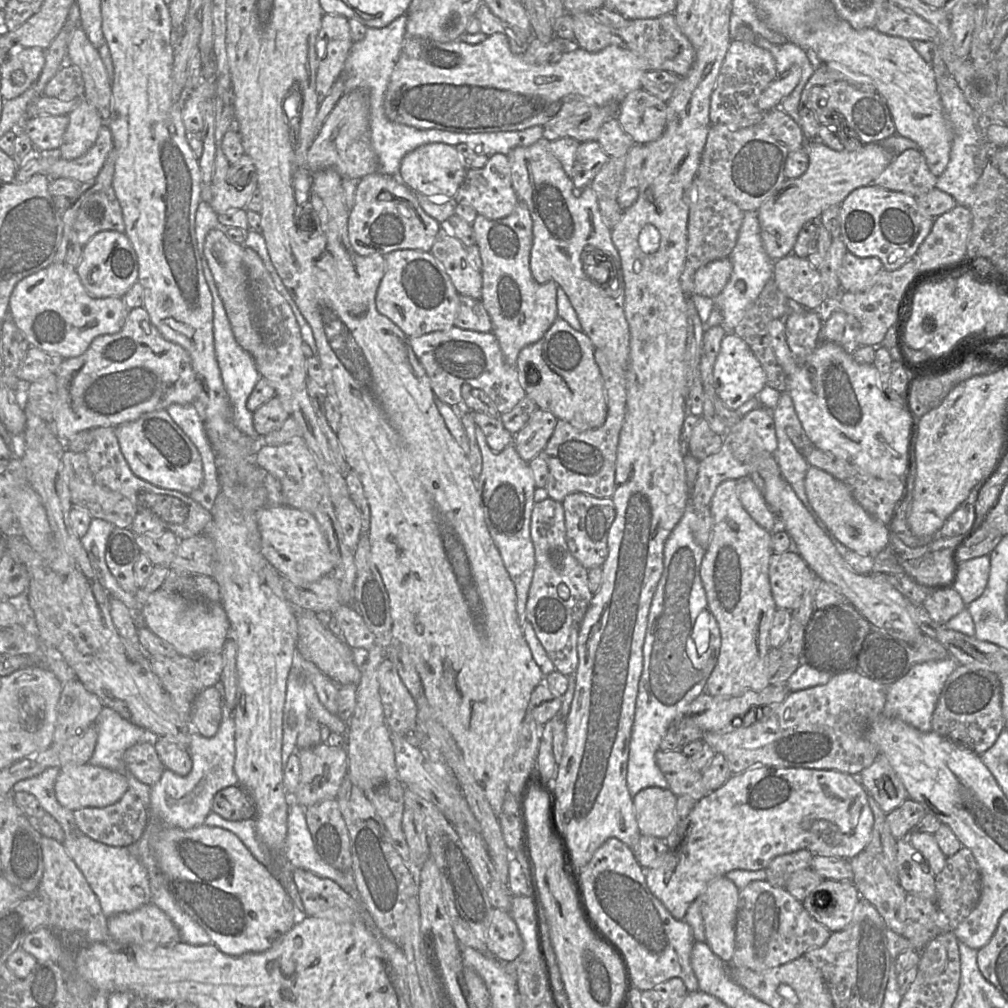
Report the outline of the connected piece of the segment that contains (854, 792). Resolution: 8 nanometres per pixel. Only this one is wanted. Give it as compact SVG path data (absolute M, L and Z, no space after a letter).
M755 765L732 775L719 789L696 802L688 816L687 830L680 845L671 849L661 866L645 868L646 884L675 919L684 920L689 906L707 885L730 871L765 869L777 856L801 849L815 855L851 859L866 849L871 838L874 814L869 797L858 776L851 774L836 770Z

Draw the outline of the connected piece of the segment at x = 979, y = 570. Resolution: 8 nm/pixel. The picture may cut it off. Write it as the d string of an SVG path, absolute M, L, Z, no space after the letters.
M988 555L957 565L951 587L959 593L966 606L983 594L987 586L989 572L990 558Z

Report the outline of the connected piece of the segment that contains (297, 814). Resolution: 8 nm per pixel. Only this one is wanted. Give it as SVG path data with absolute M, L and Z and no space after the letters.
M291 804L288 830L283 846L285 859L294 867L309 871L318 877L335 881L343 890L359 901L359 892L350 871L340 871L329 865L317 852L307 826L305 807Z

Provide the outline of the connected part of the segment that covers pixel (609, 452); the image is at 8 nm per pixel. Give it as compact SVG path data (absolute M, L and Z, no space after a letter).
M595 350L607 398L607 416L602 426L580 430L569 422L558 419L554 433L544 452L547 455L549 477L545 487L549 498L562 502L572 493L584 493L596 498L610 498L615 490L615 470L620 432L627 412L626 369L607 359L601 350Z

